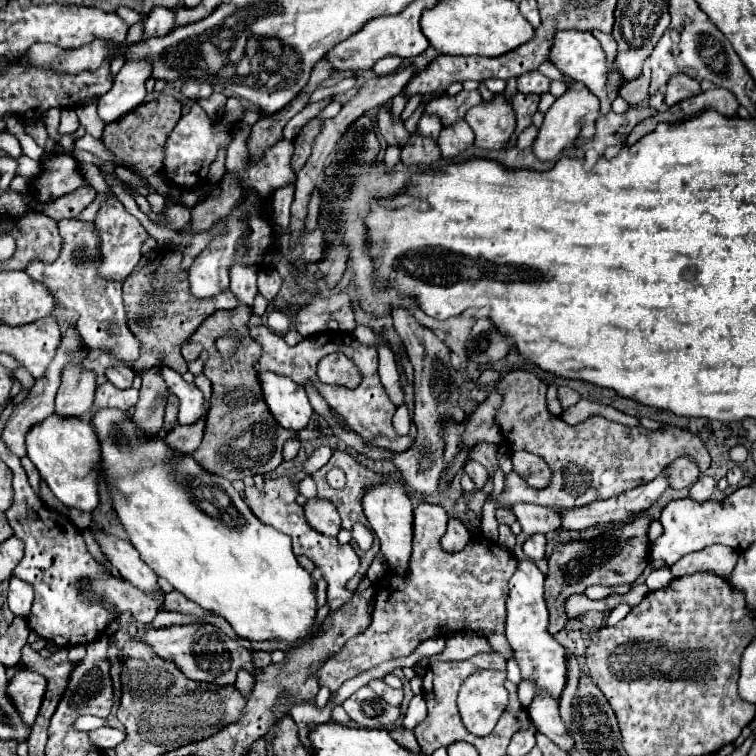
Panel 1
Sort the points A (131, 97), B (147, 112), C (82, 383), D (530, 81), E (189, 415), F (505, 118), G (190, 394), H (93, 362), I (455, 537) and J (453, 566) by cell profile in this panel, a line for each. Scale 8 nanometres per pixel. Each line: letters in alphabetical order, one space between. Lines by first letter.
A
B
C
D
E G
F
H
I
J

